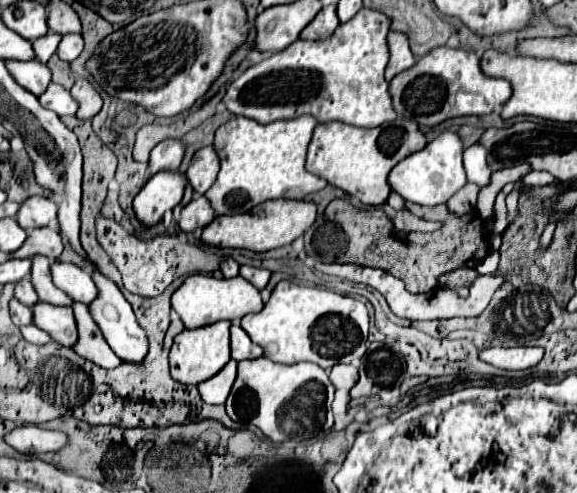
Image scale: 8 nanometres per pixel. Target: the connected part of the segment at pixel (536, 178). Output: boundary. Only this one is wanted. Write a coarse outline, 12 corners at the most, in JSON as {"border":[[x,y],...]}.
{"border":[[531,170],[521,178],[525,186],[557,184],[551,174]]}

